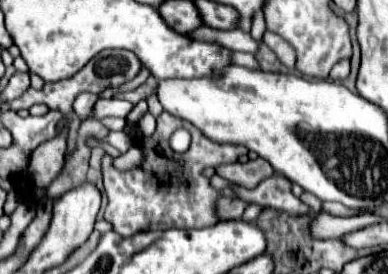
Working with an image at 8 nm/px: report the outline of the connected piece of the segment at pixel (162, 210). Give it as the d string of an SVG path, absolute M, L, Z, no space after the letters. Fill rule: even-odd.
M164 111L159 117L156 132L152 138L140 138L140 149L144 150L141 164L134 170L116 170L112 158L106 154L102 160L104 188L108 196L108 206L104 218L114 226L122 236L134 236L144 230L168 230L168 228L204 228L216 218L216 200L220 194L234 198L232 190L224 188L222 192L210 188L208 178L202 176L202 170L208 164L228 164L236 162L242 156L242 146L218 144L208 140L192 124L182 124L182 119ZM186 128L192 134L192 146L186 154L174 154L168 146L168 138L174 130Z

